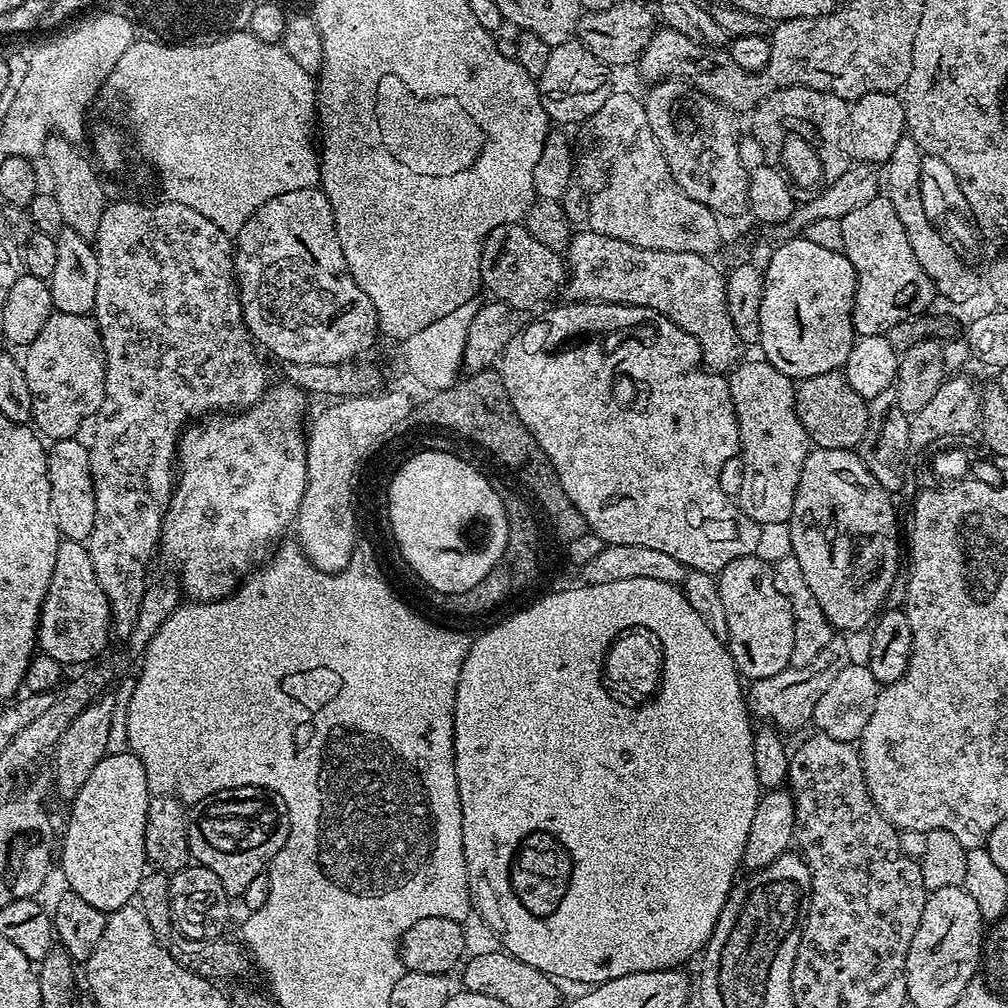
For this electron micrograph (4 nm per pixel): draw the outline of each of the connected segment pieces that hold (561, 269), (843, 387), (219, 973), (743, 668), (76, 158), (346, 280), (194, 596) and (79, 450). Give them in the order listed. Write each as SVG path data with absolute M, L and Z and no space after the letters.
M523 223L503 224L484 239L480 255L480 279L485 289L489 288L497 301L507 304L512 310L532 308L548 300L556 291L561 291L566 280L566 264L561 253L542 246L524 229Z
M837 370L830 374L814 374L814 378L806 378L796 384L796 413L798 422L806 430L809 441L816 448L847 448L855 449L859 445L862 434L866 434L868 421L868 401L863 400L846 382L843 371Z
M160 870L147 871L142 882L139 883L136 895L138 906L144 910L150 928L153 930L154 936L158 938L159 944L179 965L185 966L192 973L205 977L207 980L221 982L220 980L240 975L246 962L248 963L248 954L237 939L236 941L230 940L228 936L191 939L177 930L170 910L169 882L170 878L167 873Z
M755 555L743 556L718 573L718 594L722 598L722 610L726 610L726 630L728 631L728 653L741 677L749 681L770 678L790 665L790 650L794 644L794 618L790 602L778 594L774 586L772 564L759 560Z
M53 134L48 137L42 156L48 159L48 172L52 175L53 184L51 187L58 198L58 207L62 209L64 227L82 234L82 238L95 241L98 222L102 222L106 207L104 188L100 185L101 173L97 165L89 157L88 161L76 147L73 141L67 140L62 134Z
M319 187L278 194L254 210L234 237L234 267L244 324L265 353L273 352L284 364L347 364L371 350L380 332L374 302L350 274L338 242L334 210Z
M273 383L265 391L264 396L254 402L249 408L237 411L235 414L209 415L199 422L189 423L184 431L180 433L178 441L178 475L174 480L172 497L164 510L164 521L160 526L158 552L159 555L164 555L166 563L172 564L174 570L172 572L178 577L183 595L189 601L207 602L210 600L222 600L225 596L233 595L245 577L273 551L274 545L281 539L279 536L287 528L289 531L293 527L296 515L300 509L300 503L304 497L306 482L308 481L308 442L306 439L306 416L304 420L304 411L308 408L309 397L296 384L279 383Z
M80 438L53 440L47 449L50 510L61 537L66 540L87 541L90 530L94 530L94 482L89 451L89 445Z

